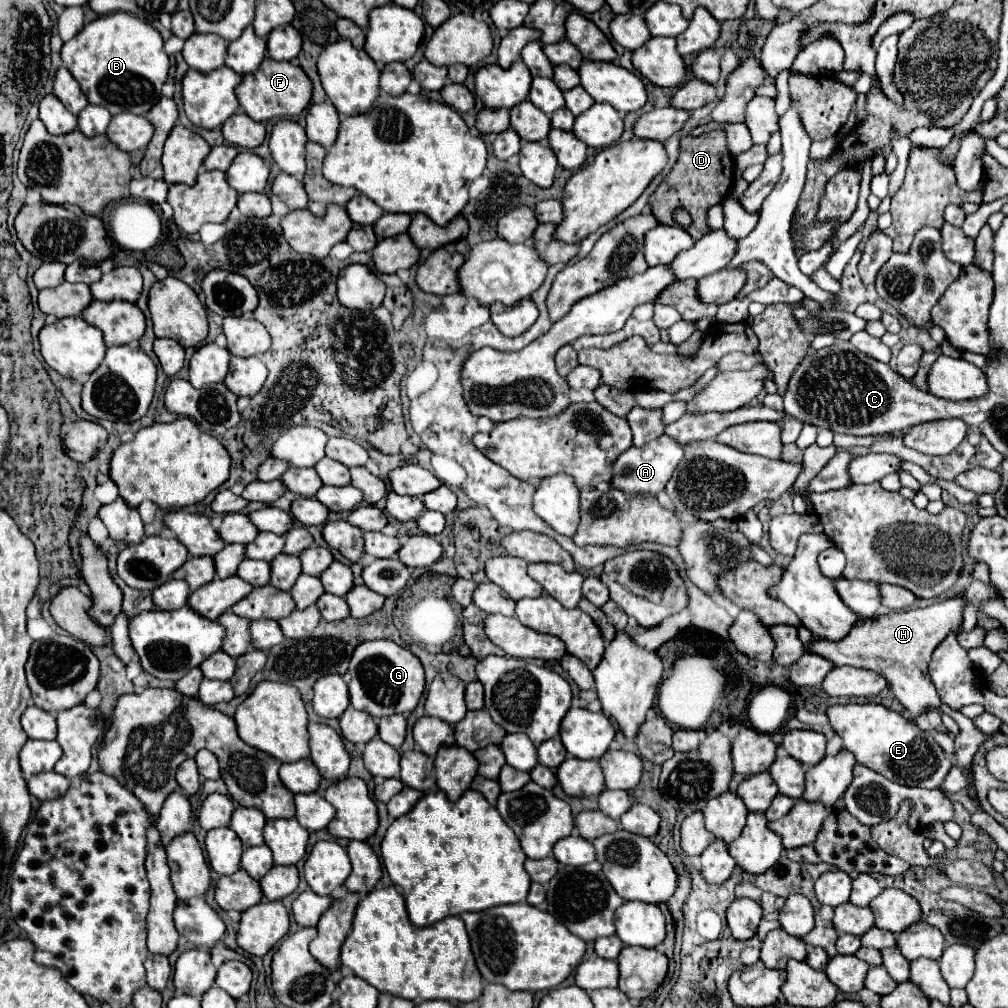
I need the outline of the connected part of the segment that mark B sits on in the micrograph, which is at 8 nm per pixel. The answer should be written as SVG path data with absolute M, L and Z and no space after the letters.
M127 12L99 16L85 24L75 38L63 44L61 58L87 100L107 108L113 116L119 112L149 112L157 104L169 72L169 58L163 52L161 34L145 20Z

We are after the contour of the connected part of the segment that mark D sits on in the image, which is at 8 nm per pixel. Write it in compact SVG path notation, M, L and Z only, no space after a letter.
M713 130L711 134L703 134L699 138L695 136L683 136L681 138L681 154L677 164L671 168L669 178L659 184L659 188L651 194L649 206L657 220L661 224L677 224L673 218L673 212L679 208L685 208L693 222L691 226L685 226L685 230L695 238L703 238L711 228L707 228L707 212L711 206L719 204L721 198L729 194L733 186L733 156L727 148L727 136L723 130Z

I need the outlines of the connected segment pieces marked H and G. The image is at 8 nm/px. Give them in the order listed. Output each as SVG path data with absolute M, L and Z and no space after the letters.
M945 600L941 604L933 604L919 610L901 610L889 616L879 616L875 620L867 618L861 624L853 626L849 636L839 642L815 640L811 644L811 652L835 662L835 666L859 666L879 672L891 684L893 694L905 706L905 710L919 718L927 710L941 710L941 698L935 692L933 682L927 674L927 662L937 644L953 632L957 624L961 624L963 600Z
M369 640L355 648L349 662L349 696L355 710L367 714L409 716L425 692L425 670L421 660L393 640Z

